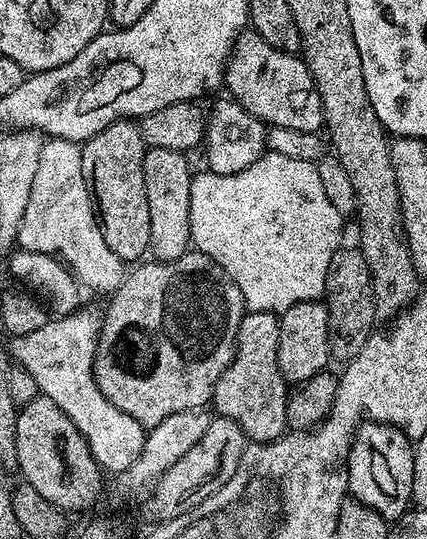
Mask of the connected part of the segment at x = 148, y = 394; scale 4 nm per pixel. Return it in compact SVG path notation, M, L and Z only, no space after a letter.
M187 251L184 255L180 255L180 259L172 259L171 261L146 259L135 264L131 269L134 270L131 273L129 270L123 276L120 287L109 294L110 306L106 309L106 317L104 313L104 320L101 322L98 334L98 356L94 358L94 377L98 381L100 391L106 396L108 403L112 403L112 407L120 407L120 411L124 411L124 415L132 415L132 419L136 419L144 427L149 427L168 419L168 415L173 413L189 409L201 410L211 404L216 379L220 379L220 375L224 375L224 371L230 366L234 358L234 348L238 346L238 332L242 316L248 310L240 295L240 287L236 287L232 278L211 257L203 253Z

